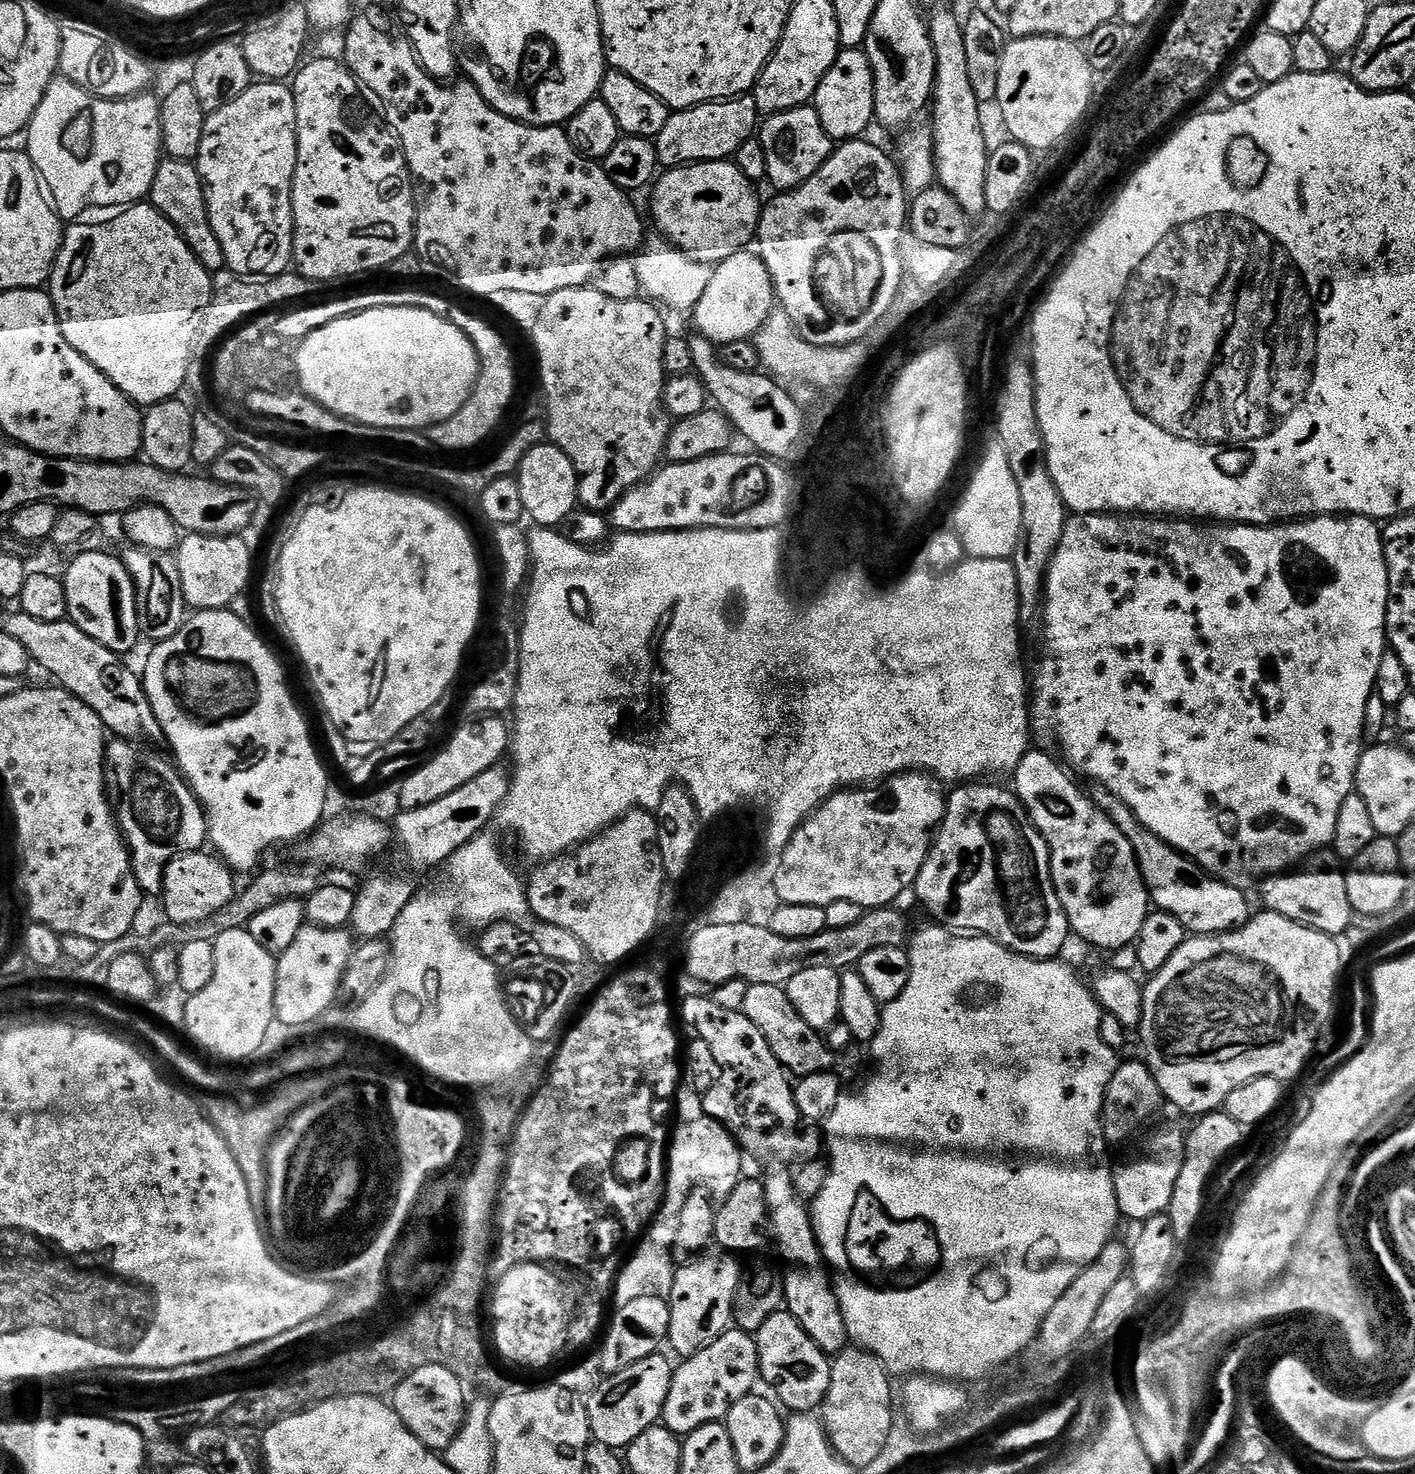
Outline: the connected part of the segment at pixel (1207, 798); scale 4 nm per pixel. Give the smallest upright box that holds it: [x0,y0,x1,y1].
[1030,514,1388,886]

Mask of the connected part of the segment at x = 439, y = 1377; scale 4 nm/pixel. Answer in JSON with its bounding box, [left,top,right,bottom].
[390,1366,466,1453]

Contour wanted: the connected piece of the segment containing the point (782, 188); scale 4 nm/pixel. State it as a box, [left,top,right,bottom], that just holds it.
[758,106,834,193]

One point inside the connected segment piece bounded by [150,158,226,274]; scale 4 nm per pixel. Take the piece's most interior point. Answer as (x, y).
(177, 192)

